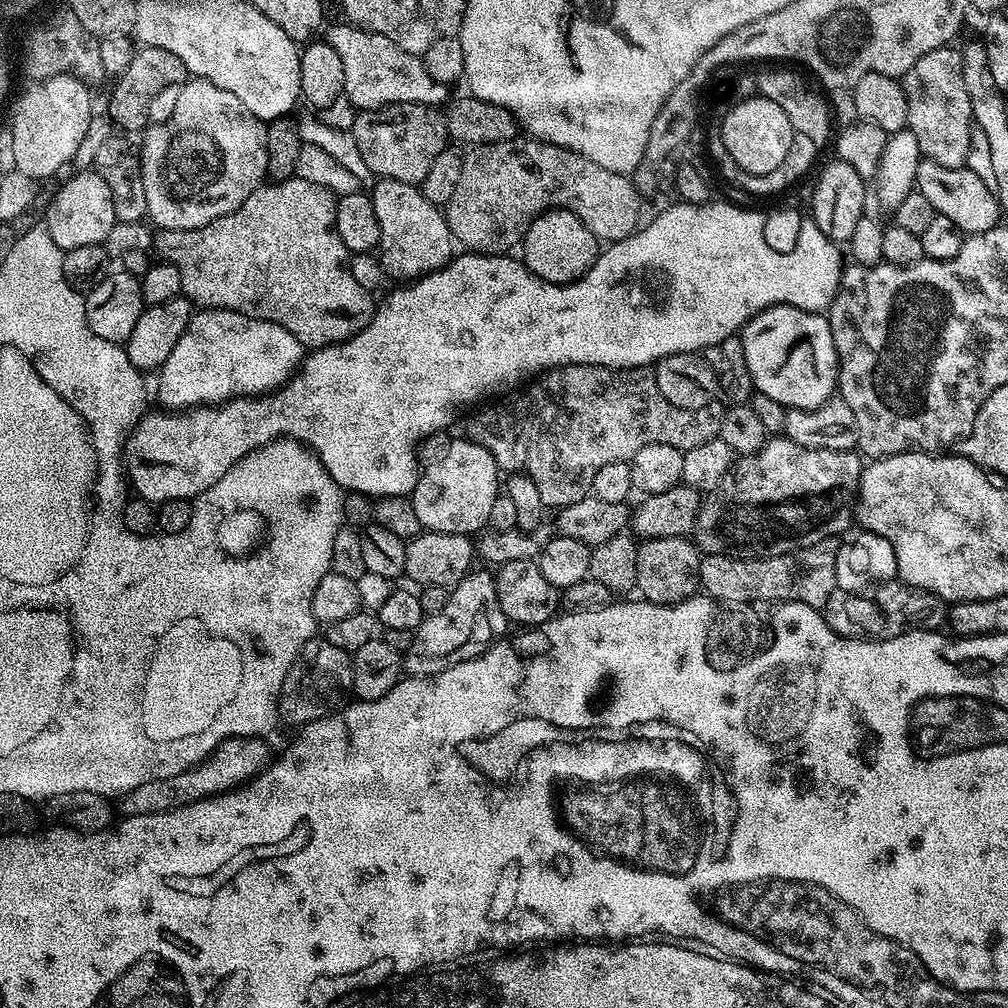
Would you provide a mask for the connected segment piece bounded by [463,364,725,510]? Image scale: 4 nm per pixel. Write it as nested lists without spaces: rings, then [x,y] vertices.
[[[567,364],[543,373],[532,383],[536,382],[513,400],[492,404],[474,413],[463,435],[490,450],[494,462],[505,473],[523,470],[538,488],[538,494],[542,494],[542,502],[548,510],[559,510],[586,498],[592,491],[594,474],[598,474],[602,466],[623,460],[630,462],[642,446],[674,446],[674,450],[685,453],[694,450],[694,446],[720,439],[725,405],[713,398],[702,410],[682,410],[674,406],[674,402],[666,402],[662,390],[658,390],[655,371],[648,366],[603,368],[597,364]]]

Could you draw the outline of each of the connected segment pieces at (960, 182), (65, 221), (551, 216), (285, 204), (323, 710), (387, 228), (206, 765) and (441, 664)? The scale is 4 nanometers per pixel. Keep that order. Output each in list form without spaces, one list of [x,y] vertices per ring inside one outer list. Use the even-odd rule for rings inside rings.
[[[921,159],[916,171],[915,187],[928,199],[930,206],[934,206],[937,216],[950,218],[950,222],[954,222],[954,226],[958,226],[961,232],[965,234],[985,232],[1001,223],[1002,209],[995,191],[988,188],[986,182],[982,182],[982,178],[978,178],[978,174],[974,174],[966,166],[963,168],[947,168],[946,166],[938,166],[938,162],[933,160]]]
[[[94,170],[78,172],[69,177],[57,190],[56,197],[48,208],[46,227],[54,242],[58,242],[58,246],[65,250],[74,246],[104,244],[110,230],[118,222],[114,214],[114,198],[110,198],[110,186],[106,186],[106,182],[102,182],[102,178]]]
[[[551,208],[526,230],[522,241],[522,263],[538,278],[551,284],[573,284],[585,276],[602,251],[601,241],[570,210]]]
[[[317,181],[268,182],[252,191],[242,206],[201,228],[159,229],[153,235],[152,248],[161,261],[178,266],[182,293],[197,309],[221,308],[274,322],[282,330],[290,330],[305,349],[329,348],[362,331],[374,311],[373,293],[362,290],[348,269],[350,253],[336,233],[336,202],[337,197]]]
[[[313,638],[304,643],[302,650],[298,654],[298,658],[292,664],[292,669],[286,674],[284,685],[280,691],[278,716],[283,723],[285,720],[288,724],[303,726],[315,720],[333,716],[334,713],[340,711],[341,708],[348,707],[352,699],[351,655],[342,650],[338,650],[338,646],[334,646],[334,642],[330,642],[323,638]]]
[[[380,178],[372,185],[370,195],[374,202],[374,214],[380,223],[378,255],[385,277],[392,279],[393,276],[394,279],[400,280],[396,282],[412,282],[421,276],[427,276],[430,272],[437,272],[452,259],[454,241],[445,213],[437,205],[426,202],[417,185]]]
[[[232,736],[223,742],[204,759],[182,774],[174,774],[170,778],[158,778],[154,782],[142,782],[142,786],[135,792],[128,792],[119,797],[118,808],[124,811],[125,817],[149,816],[159,812],[169,812],[199,800],[207,800],[210,796],[231,793],[245,785],[249,780],[255,780],[264,772],[273,759],[268,749],[267,739],[258,736]]]
[[[469,571],[467,576],[462,577],[459,584],[449,591],[446,606],[442,606],[442,610],[438,610],[438,614],[425,616],[420,627],[416,629],[410,650],[403,653],[402,656],[402,668],[408,676],[436,676],[442,670],[446,670],[458,662],[466,662],[470,658],[481,656],[493,642],[501,639],[507,633],[504,631],[510,628],[510,621],[505,618],[502,606],[498,606],[498,594],[493,573],[476,571]]]

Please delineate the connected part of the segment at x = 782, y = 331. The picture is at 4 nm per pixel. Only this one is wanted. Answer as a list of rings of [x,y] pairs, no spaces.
[[[777,304],[752,317],[742,329],[742,339],[756,392],[774,398],[787,409],[817,408],[833,399],[838,388],[838,365],[827,315]]]

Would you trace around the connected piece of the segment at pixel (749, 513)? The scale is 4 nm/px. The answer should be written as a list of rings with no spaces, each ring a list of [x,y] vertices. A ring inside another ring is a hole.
[[[787,438],[769,439],[754,455],[733,459],[722,482],[701,499],[694,529],[696,547],[710,556],[759,558],[844,534],[854,524],[860,460],[856,450],[810,450]]]

